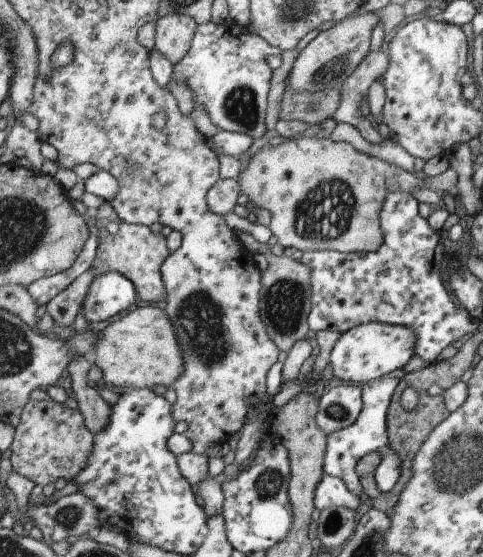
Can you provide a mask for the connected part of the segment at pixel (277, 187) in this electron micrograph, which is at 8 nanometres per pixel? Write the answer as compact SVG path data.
M312 132L284 139L276 145L268 144L249 158L248 164L238 172L239 194L258 208L270 212L268 230L282 248L295 248L298 252L332 250L336 252L370 252L382 242L379 214L386 193L394 191L412 194L415 189L430 189L451 192L457 183L456 173L448 168L438 176L417 178L393 164L386 164L378 158L370 158L354 150L345 142L334 142L330 137L318 138Z

